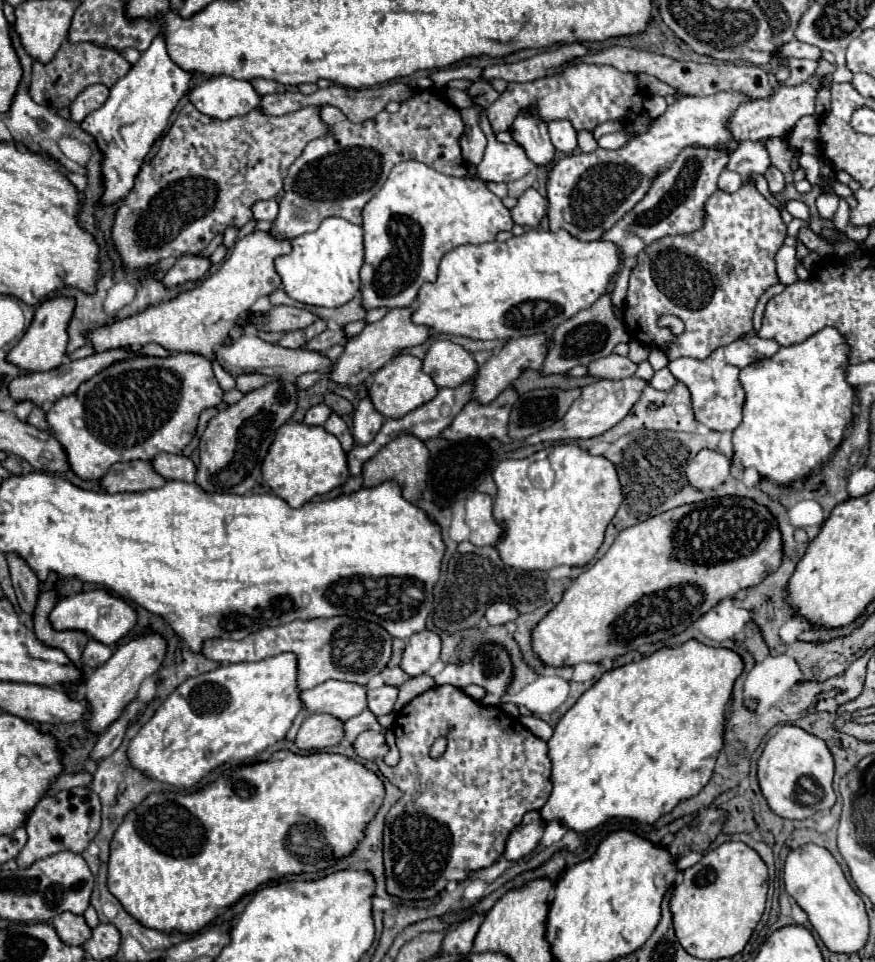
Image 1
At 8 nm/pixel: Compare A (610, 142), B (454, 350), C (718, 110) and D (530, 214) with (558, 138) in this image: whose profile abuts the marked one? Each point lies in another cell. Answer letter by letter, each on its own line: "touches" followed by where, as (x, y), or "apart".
A: apart
B: apart
C: touches (569, 153)
D: apart

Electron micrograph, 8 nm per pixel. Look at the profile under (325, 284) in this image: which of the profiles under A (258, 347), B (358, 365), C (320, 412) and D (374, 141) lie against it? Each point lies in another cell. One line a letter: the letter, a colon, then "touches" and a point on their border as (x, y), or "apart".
A: apart
B: apart
C: apart
D: touches (323, 220)

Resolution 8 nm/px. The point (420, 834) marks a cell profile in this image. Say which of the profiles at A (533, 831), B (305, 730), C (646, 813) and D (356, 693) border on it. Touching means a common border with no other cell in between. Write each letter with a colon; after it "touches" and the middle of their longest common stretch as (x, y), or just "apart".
A: touches (515, 826)
B: apart
C: touches (549, 775)
D: apart

